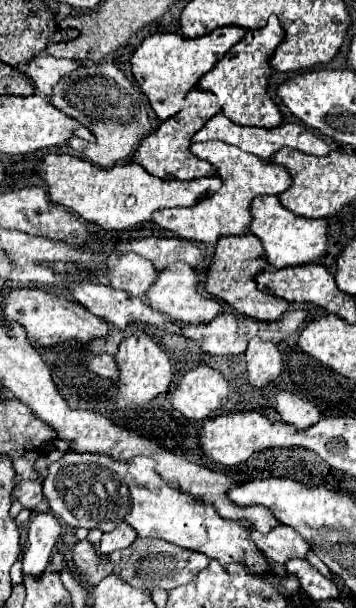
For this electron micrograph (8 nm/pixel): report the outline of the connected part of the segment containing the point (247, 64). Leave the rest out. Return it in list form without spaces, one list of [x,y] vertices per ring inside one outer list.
[[[271,16],[265,28],[247,30],[245,38],[239,44],[235,44],[223,56],[223,60],[219,60],[217,66],[199,80],[197,86],[213,92],[217,96],[217,104],[221,106],[223,114],[227,114],[227,118],[231,118],[235,124],[259,126],[259,128],[275,128],[283,124],[283,114],[267,92],[267,80],[269,80],[267,72],[273,72],[269,62],[279,44],[283,42],[283,36],[285,36],[283,26],[277,22],[275,16]]]

